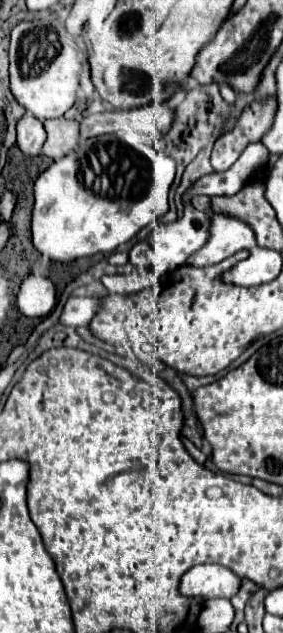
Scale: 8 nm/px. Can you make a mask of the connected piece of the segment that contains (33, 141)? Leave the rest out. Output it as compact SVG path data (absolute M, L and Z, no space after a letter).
M25 113L25 117L17 123L17 147L27 159L39 157L41 147L45 143L45 129L31 113Z

